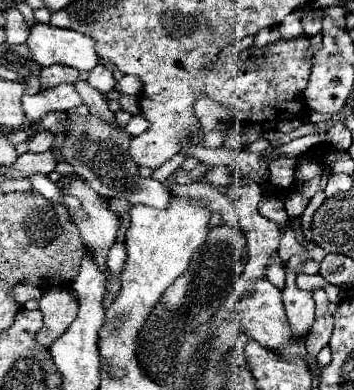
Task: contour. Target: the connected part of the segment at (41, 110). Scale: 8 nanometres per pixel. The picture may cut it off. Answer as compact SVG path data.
M59 84L53 88L45 88L33 96L23 96L21 102L23 102L25 118L29 120L29 124L35 124L41 118L45 118L49 112L55 112L55 110L67 112L79 106L83 100L77 94L73 84Z

